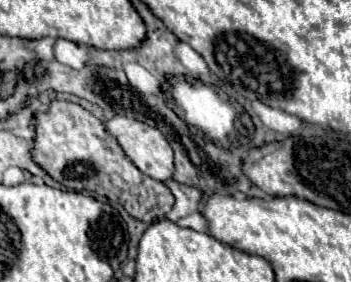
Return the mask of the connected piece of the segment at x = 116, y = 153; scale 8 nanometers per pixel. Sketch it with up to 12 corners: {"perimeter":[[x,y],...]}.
{"perimeter":[[55,100],[33,158],[65,188],[147,224],[175,204],[105,124]]}

